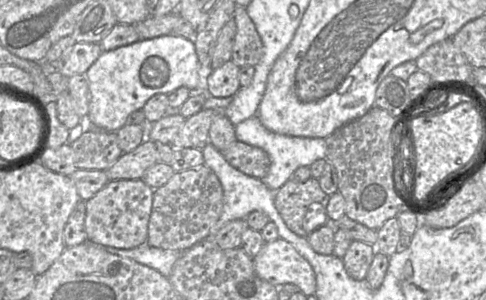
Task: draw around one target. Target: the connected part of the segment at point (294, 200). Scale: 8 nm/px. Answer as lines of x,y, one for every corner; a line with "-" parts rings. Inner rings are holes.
290,178
275,191
275,206
287,227
302,237
325,225
330,195
325,193
318,179
304,182

